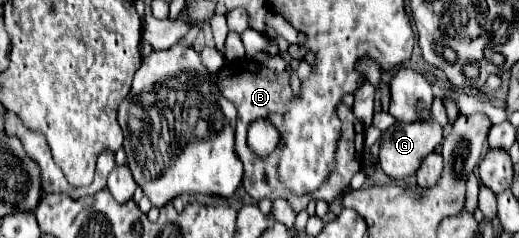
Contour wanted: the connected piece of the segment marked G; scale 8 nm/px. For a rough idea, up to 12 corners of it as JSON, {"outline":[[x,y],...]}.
{"outline":[[437,122],[393,124],[379,150],[391,178],[407,178],[443,142]]}

